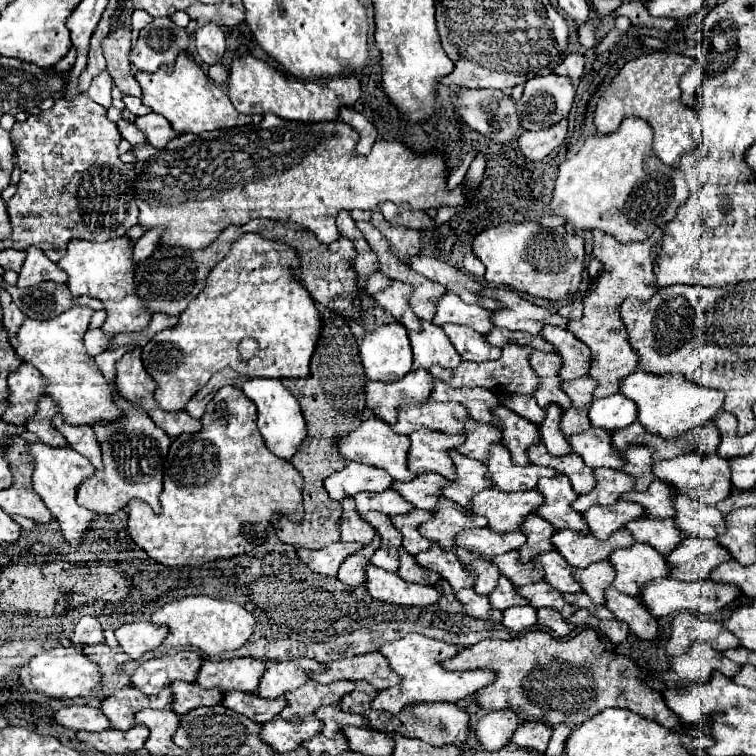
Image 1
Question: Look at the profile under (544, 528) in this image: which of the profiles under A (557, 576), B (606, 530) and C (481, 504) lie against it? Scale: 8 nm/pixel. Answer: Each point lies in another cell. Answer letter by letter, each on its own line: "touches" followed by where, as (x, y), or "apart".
A: touches (542, 554)
B: apart
C: touches (524, 519)

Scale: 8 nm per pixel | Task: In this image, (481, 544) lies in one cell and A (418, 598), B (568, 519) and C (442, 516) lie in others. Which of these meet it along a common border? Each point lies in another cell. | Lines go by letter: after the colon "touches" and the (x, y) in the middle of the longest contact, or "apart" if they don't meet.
A: apart
B: apart
C: touches (465, 529)

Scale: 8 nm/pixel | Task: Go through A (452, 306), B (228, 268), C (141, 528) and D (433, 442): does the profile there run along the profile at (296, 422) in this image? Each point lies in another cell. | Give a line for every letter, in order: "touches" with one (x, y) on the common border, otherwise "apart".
A: apart
B: touches (264, 377)
C: touches (258, 428)
D: apart

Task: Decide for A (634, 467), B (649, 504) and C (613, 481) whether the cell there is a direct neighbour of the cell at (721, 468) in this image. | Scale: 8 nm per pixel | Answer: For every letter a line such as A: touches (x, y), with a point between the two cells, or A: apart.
A: touches (652, 470)
B: touches (663, 481)
C: apart

